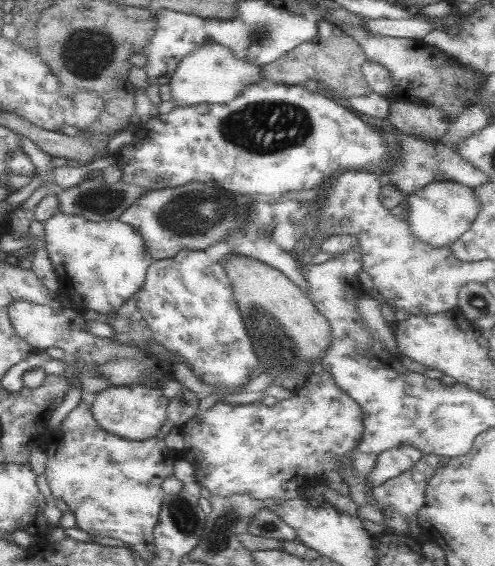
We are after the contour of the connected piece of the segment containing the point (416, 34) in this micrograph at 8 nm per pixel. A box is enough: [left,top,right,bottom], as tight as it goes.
[364,16,432,40]

